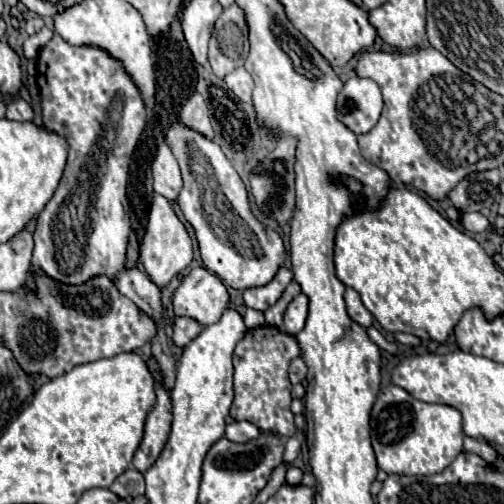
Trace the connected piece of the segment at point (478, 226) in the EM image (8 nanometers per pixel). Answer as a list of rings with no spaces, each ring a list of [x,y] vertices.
[[[462,213],[460,223],[470,233],[482,233],[490,227],[490,221],[482,213]]]

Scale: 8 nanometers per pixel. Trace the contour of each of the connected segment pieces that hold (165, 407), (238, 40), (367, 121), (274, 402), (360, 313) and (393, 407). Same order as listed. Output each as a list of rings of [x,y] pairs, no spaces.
[[[156,385],[156,405],[150,411],[148,419],[146,419],[146,427],[144,427],[144,439],[134,455],[134,467],[144,473],[160,455],[160,451],[164,449],[168,431],[170,431],[170,423],[172,423],[172,403],[168,393],[164,391],[164,387]]]
[[[232,3],[218,17],[210,39],[208,61],[216,77],[224,79],[232,69],[242,67],[248,57],[248,51],[250,43],[248,43],[248,25],[244,9]]]
[[[352,77],[344,83],[338,95],[338,119],[348,125],[356,135],[368,133],[382,113],[380,87],[362,77]]]
[[[258,327],[250,329],[241,339],[233,353],[233,389],[234,399],[230,407],[230,415],[236,421],[250,421],[262,431],[272,431],[282,437],[290,437],[296,433],[294,415],[290,411],[290,389],[292,383],[288,379],[288,365],[294,357],[300,355],[298,341],[276,327]]]
[[[348,287],[348,289],[346,289],[344,299],[346,299],[348,315],[350,315],[358,325],[362,325],[362,327],[370,327],[370,325],[374,325],[374,317],[372,317],[372,313],[364,307],[364,303],[362,303],[360,295],[358,295],[352,287]]]
[[[388,385],[380,391],[372,415],[372,447],[378,467],[388,475],[434,475],[444,471],[462,453],[462,415],[450,405],[424,403],[406,389]]]

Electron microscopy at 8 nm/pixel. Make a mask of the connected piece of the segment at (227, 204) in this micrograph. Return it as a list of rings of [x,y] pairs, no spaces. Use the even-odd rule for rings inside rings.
[[[180,119],[166,129],[166,141],[180,163],[184,181],[178,205],[196,231],[202,261],[208,271],[234,289],[266,285],[284,263],[284,243],[278,233],[254,219],[248,191],[232,163],[224,157],[220,145],[208,137],[200,137],[200,133],[188,129],[188,125],[180,125]]]

